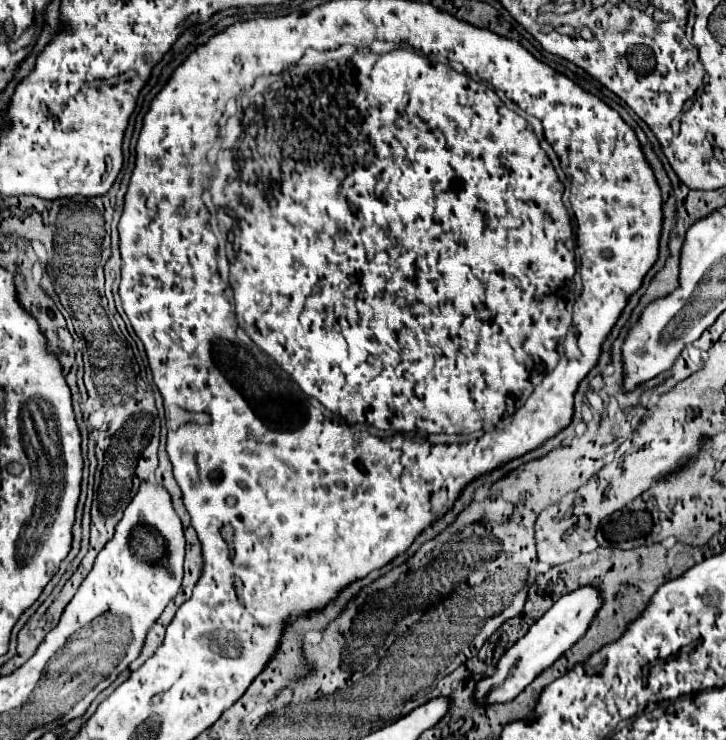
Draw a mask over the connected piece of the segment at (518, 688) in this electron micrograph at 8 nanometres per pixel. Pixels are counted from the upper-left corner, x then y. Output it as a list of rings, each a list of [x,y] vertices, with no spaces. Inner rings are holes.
[[[583,585],[573,593],[563,595],[529,631],[521,637],[497,663],[497,671],[477,685],[477,699],[487,703],[505,703],[515,699],[543,669],[553,665],[565,651],[569,651],[581,637],[585,637],[599,609],[603,607],[603,593],[597,585]]]

